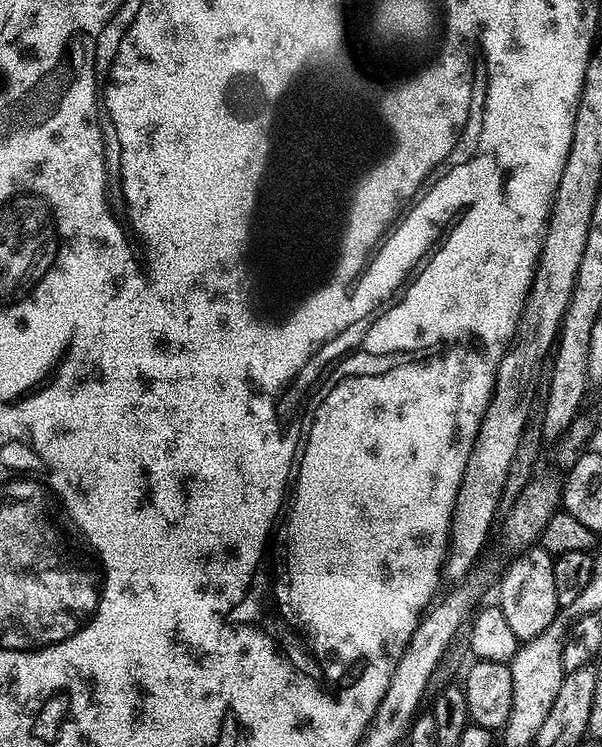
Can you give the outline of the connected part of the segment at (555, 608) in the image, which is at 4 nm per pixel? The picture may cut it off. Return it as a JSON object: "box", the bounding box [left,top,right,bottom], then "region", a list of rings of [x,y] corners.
{"box":[498,546,560,642],"region":[[[531,546],[513,557],[498,581],[498,607],[502,614],[506,614],[506,622],[521,642],[546,630],[560,609],[555,593],[553,562],[554,558],[544,548]]]}

